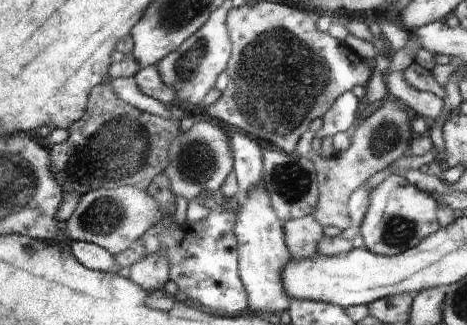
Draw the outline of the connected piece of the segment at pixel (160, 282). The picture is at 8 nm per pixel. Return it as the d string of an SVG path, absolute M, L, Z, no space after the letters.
M161 249L159 252L147 253L137 263L133 263L129 277L133 283L145 288L145 291L163 289L169 279L169 261L163 257Z

